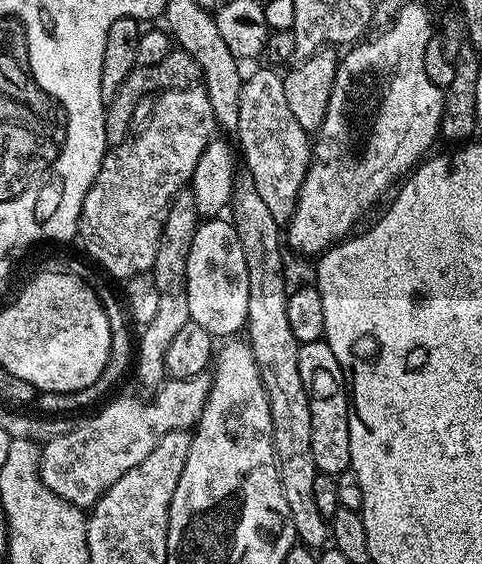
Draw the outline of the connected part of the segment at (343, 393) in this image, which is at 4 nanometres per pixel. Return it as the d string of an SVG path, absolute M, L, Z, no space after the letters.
M325 340L301 344L298 351L300 380L304 380L304 392L308 392L308 408L312 412L312 460L316 460L320 474L343 474L350 469L350 396L346 373Z

